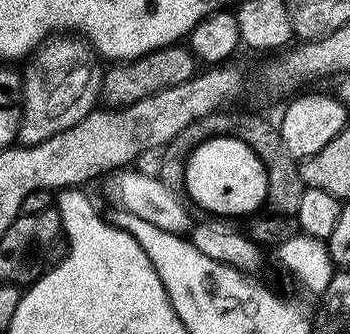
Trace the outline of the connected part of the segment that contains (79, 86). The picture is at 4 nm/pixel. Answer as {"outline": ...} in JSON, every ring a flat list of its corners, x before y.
{"outline":[[80,36,46,38,24,63,17,142,22,146,43,144,43,140,67,132,67,128,79,124,79,120,98,109,103,77,100,64,93,47]]}

